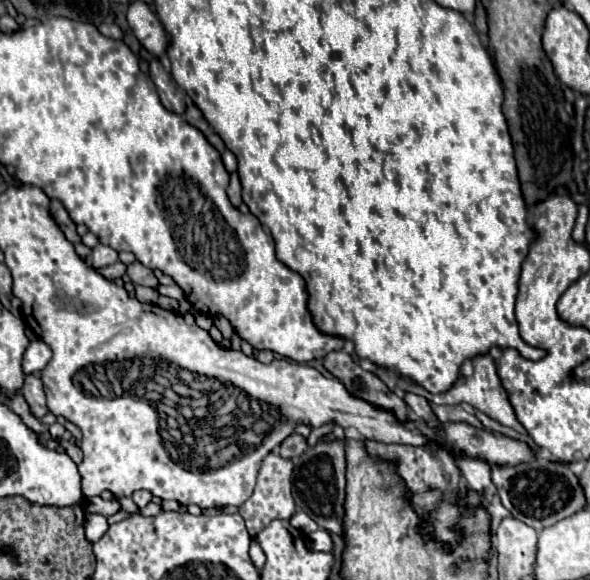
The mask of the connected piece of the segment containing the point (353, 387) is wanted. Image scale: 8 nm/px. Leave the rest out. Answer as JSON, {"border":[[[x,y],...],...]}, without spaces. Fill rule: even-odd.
{"border":[[[346,351],[328,353],[324,357],[324,367],[334,377],[338,377],[352,395],[356,395],[360,399],[366,399],[366,401],[370,401],[370,403],[374,403],[378,407],[394,411],[394,415],[400,421],[408,419],[404,399],[398,397],[396,393],[392,393],[386,387],[386,383],[382,379],[378,379],[374,373],[364,371],[350,353],[346,353]]]}

